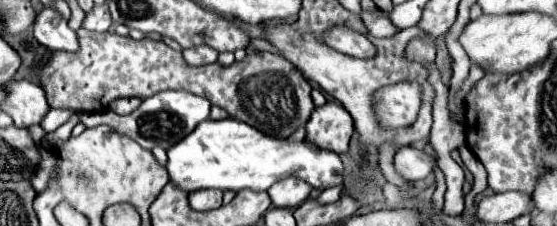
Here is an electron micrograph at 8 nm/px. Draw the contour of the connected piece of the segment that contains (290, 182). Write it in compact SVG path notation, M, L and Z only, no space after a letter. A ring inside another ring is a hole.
M284 178L268 188L268 196L278 208L296 208L310 198L310 192L312 188L300 178Z

